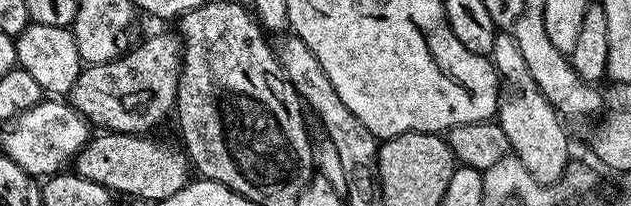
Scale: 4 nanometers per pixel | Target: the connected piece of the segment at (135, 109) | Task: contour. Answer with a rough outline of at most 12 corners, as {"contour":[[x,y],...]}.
{"contour":[[155,35],[84,66],[70,105],[92,128],[150,132],[172,114],[181,43]]}

